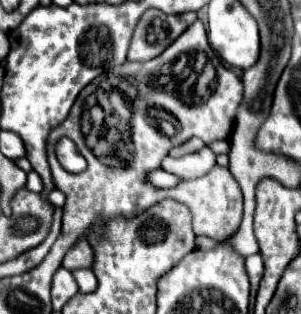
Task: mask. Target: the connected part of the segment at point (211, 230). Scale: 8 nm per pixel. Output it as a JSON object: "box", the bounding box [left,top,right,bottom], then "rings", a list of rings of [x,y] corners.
{"box":[179,165,243,241],"rings":[[[215,165],[205,177],[179,183],[179,203],[185,203],[193,215],[193,231],[195,235],[205,235],[217,241],[233,235],[241,225],[243,215],[243,195],[241,189],[227,167]]]}

